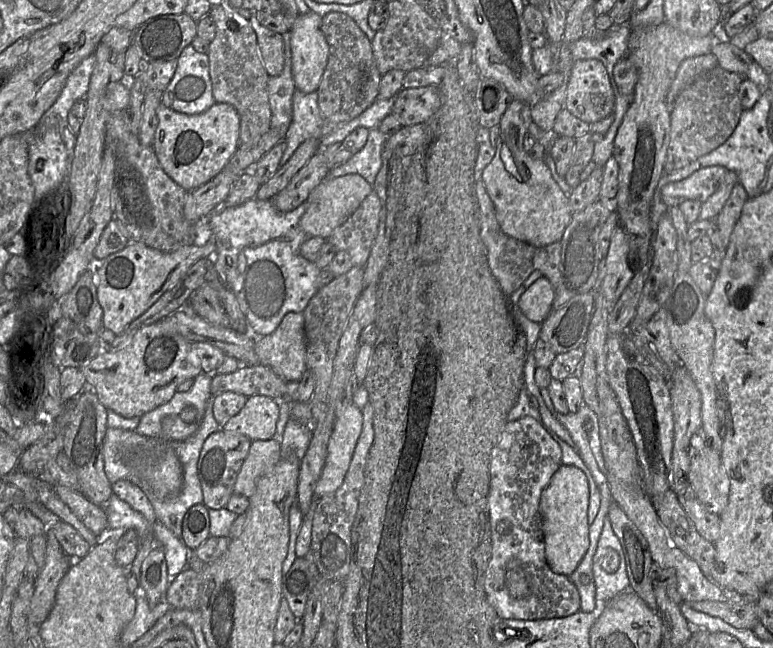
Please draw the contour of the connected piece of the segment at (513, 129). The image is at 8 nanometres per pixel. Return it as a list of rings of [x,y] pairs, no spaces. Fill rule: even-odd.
[[[513,99],[499,124],[502,143],[497,146],[493,160],[484,168],[482,181],[494,203],[497,221],[504,233],[533,246],[542,247],[561,241],[571,222],[569,195],[552,176],[544,160],[533,159],[524,149],[526,133],[532,134],[546,149],[557,135],[539,128],[531,118],[531,105]]]

